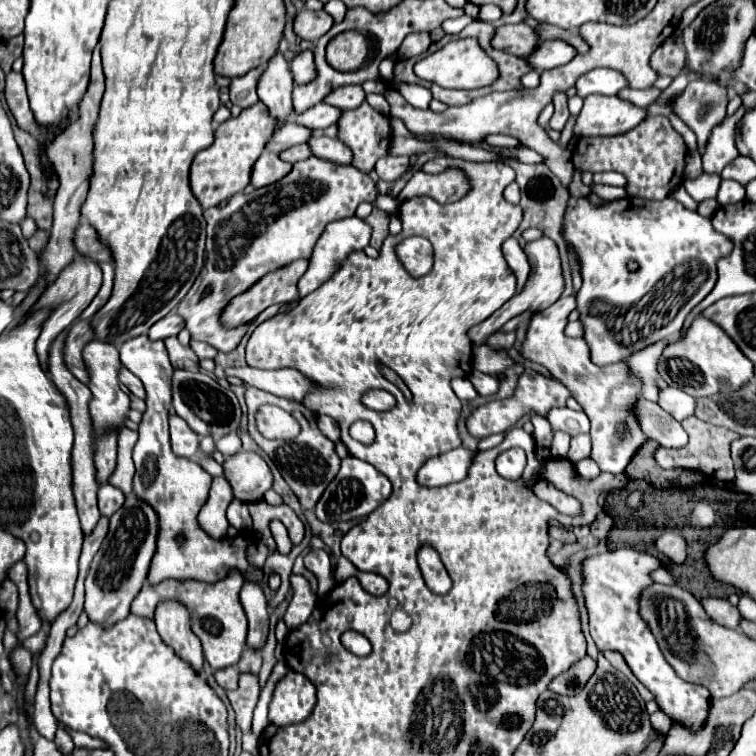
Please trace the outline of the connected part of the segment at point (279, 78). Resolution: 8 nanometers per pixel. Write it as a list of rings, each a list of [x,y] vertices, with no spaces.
[[[277,52],[277,56],[269,60],[257,86],[261,102],[267,106],[271,118],[277,122],[275,128],[279,128],[285,122],[285,118],[293,112],[293,102],[291,102],[291,92],[295,88],[293,82],[295,80],[287,60],[283,58],[281,52]]]

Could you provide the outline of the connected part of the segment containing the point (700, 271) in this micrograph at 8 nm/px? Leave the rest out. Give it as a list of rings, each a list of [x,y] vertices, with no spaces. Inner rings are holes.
[[[571,196],[571,198],[569,198],[569,208],[565,210],[565,220],[563,220],[563,232],[561,232],[561,234],[563,234],[565,242],[569,242],[569,244],[575,248],[575,252],[577,252],[577,256],[579,256],[579,262],[581,262],[583,286],[581,286],[581,290],[577,292],[577,310],[581,312],[581,322],[583,322],[583,326],[585,326],[585,340],[589,342],[591,356],[593,356],[593,362],[595,362],[597,366],[615,364],[617,360],[625,360],[625,358],[629,358],[629,354],[633,354],[633,352],[637,352],[637,350],[641,350],[641,348],[647,348],[649,344],[653,344],[653,342],[657,342],[657,340],[661,340],[661,338],[665,338],[665,336],[675,336],[675,334],[681,330],[687,314],[713,290],[715,280],[717,280],[717,278],[715,278],[717,258],[727,256],[727,254],[731,252],[731,248],[733,248],[733,242],[731,242],[727,236],[721,236],[719,232],[713,232],[713,226],[711,226],[711,220],[709,220],[709,218],[705,218],[705,216],[701,216],[701,214],[697,214],[697,212],[687,210],[681,202],[677,202],[677,200],[671,198],[671,196],[667,196],[665,200],[659,200],[659,202],[649,202],[649,200],[641,200],[641,198],[623,198],[623,200],[607,202],[605,206],[599,206],[599,208],[597,208],[597,206],[591,206],[589,200],[583,198],[583,196],[581,196],[581,198]],[[629,260],[637,260],[637,262],[639,262],[639,270],[637,270],[637,272],[629,272],[629,270],[627,270],[627,262],[629,262]],[[651,290],[653,290],[653,300],[649,302],[649,300],[647,300],[647,294],[649,294]]]

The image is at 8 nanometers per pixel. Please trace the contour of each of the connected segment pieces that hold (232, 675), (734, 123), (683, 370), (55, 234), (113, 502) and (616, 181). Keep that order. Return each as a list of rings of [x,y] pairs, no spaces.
[[[235,666],[223,668],[215,672],[215,680],[219,682],[219,686],[223,686],[225,690],[235,690],[237,688],[237,680],[239,680],[239,672]]]
[[[741,106],[733,116],[727,116],[717,124],[711,132],[711,138],[707,140],[705,152],[703,152],[703,170],[711,174],[719,174],[725,164],[735,160],[739,156],[739,150],[735,146],[735,134],[741,118],[745,116],[747,108]]]
[[[699,316],[693,320],[683,340],[677,340],[665,348],[659,360],[661,378],[695,398],[713,396],[717,392],[735,392],[753,378],[753,362],[739,350],[739,346],[727,336],[727,332],[715,322]]]
[[[95,48],[89,88],[87,88],[85,100],[81,100],[81,110],[77,110],[79,120],[67,128],[65,136],[61,136],[61,140],[57,140],[57,144],[53,144],[53,148],[49,148],[49,156],[53,156],[53,164],[57,164],[57,174],[59,174],[59,190],[53,200],[55,202],[53,228],[51,228],[47,252],[43,258],[43,264],[49,272],[51,282],[55,280],[57,272],[61,272],[61,268],[65,268],[65,264],[69,264],[69,260],[73,260],[73,256],[75,256],[73,238],[75,238],[75,230],[79,226],[81,206],[83,206],[87,190],[89,190],[89,176],[93,172],[93,128],[95,128],[95,122],[99,116],[103,92],[105,92],[105,74],[103,74],[103,66],[101,66],[101,50]]]
[[[103,484],[99,488],[99,510],[103,516],[113,516],[121,504],[125,502],[125,494],[119,488],[113,488],[111,484]]]
[[[599,172],[595,174],[595,184],[613,184],[613,186],[627,186],[627,178],[617,172]]]

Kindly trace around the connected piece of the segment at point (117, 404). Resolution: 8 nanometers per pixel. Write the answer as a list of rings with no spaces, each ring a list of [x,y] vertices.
[[[91,340],[85,350],[83,350],[83,358],[85,364],[89,368],[91,374],[91,382],[89,388],[93,392],[93,404],[89,404],[91,408],[91,416],[93,416],[93,424],[97,426],[97,436],[101,434],[101,430],[105,428],[119,428],[123,426],[123,422],[127,420],[127,410],[129,410],[129,396],[121,390],[119,386],[119,370],[121,370],[121,360],[119,360],[119,350],[115,344],[107,344],[101,340]]]

